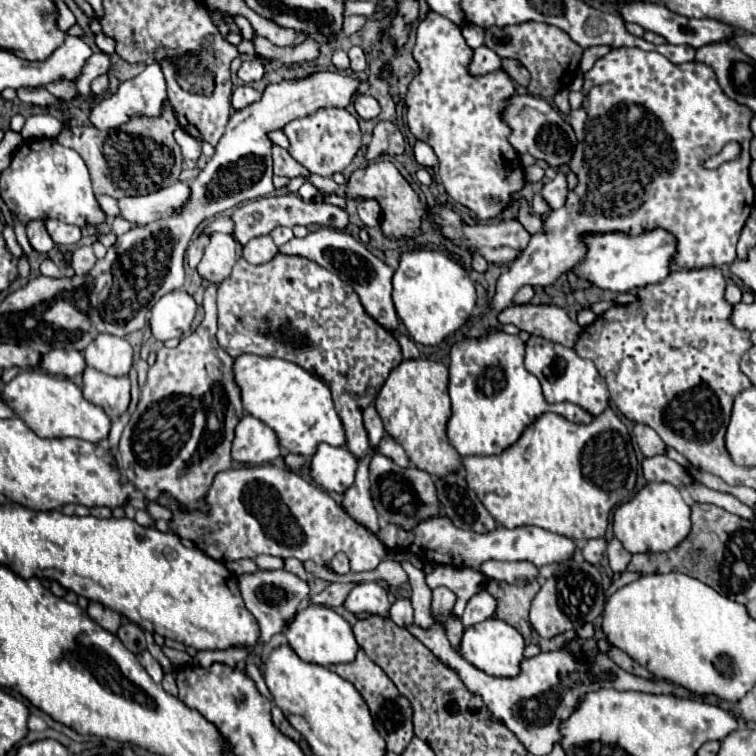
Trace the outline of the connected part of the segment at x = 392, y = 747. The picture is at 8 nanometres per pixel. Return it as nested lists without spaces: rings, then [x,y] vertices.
[[[364,650],[358,652],[354,662],[350,662],[350,664],[336,664],[330,670],[336,672],[338,676],[342,676],[344,680],[352,682],[354,688],[360,692],[360,696],[364,698],[364,702],[370,708],[370,714],[372,714],[372,720],[374,720],[374,726],[376,726],[378,734],[386,742],[386,750],[394,752],[394,754],[402,754],[406,744],[414,738],[414,732],[412,732],[412,708],[410,708],[410,702],[396,690],[394,682],[384,674],[384,670],[378,664],[374,664],[364,654]]]

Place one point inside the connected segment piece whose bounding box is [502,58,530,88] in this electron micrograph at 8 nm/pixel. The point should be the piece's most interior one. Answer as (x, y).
(516, 71)

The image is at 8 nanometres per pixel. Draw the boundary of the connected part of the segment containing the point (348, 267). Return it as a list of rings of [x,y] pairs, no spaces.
[[[322,228],[318,232],[310,232],[306,238],[292,238],[284,246],[280,246],[280,252],[310,258],[310,260],[318,262],[320,266],[324,266],[326,270],[338,272],[338,276],[354,288],[354,292],[360,296],[360,302],[366,308],[366,312],[380,326],[384,326],[390,332],[398,330],[398,314],[396,314],[396,308],[394,308],[392,296],[390,296],[392,274],[396,272],[396,266],[390,266],[390,264],[382,262],[380,258],[376,258],[360,240],[354,240],[346,232],[338,232],[338,230],[332,230],[332,228]]]

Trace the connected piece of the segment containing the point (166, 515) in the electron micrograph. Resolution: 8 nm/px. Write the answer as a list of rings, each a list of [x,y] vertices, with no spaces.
[[[152,502],[150,504],[150,512],[148,512],[154,520],[166,520],[166,522],[170,522],[172,520],[172,512],[168,510],[168,508],[164,508],[164,506],[160,506],[160,504],[156,504],[156,502]]]

